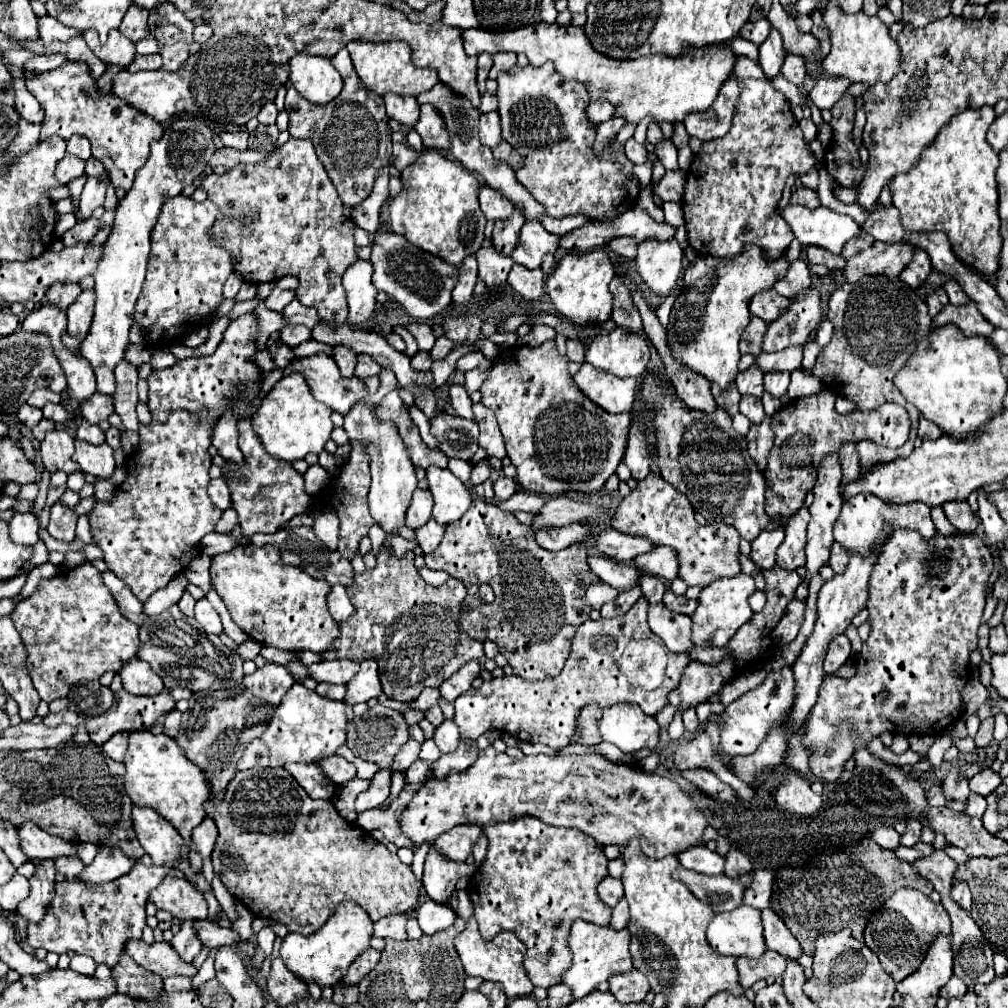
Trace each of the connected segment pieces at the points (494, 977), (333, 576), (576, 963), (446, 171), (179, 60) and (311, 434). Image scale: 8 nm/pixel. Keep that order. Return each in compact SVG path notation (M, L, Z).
M470 917L466 921L466 929L454 939L454 947L460 955L460 961L464 965L466 975L502 983L508 999L532 993L534 985L526 977L526 971L524 971L524 965L522 965L522 957L524 957L526 947L520 939L516 939L516 935L512 931L500 931L492 941L484 941L480 931L478 931L478 923L474 921L474 917Z
M290 527L290 529L278 529L276 533L272 535L266 535L266 533L258 533L258 535L252 535L250 537L252 545L272 545L272 547L278 547L280 549L280 557L286 565L294 565L294 567L300 567L302 571L306 571L310 577L324 577L330 585L334 583L340 583L344 587L348 587L352 583L352 575L354 575L354 569L350 565L348 559L342 559L342 555L338 551L330 551L326 547L322 547L322 541L316 539L314 535L314 529L312 527Z
M576 919L568 935L568 947L572 951L572 967L562 973L562 983L572 989L574 999L582 999L592 993L602 981L608 981L612 975L620 975L632 969L632 959L628 953L630 933L626 929L614 931L610 927L598 927L594 923Z
M428 149L402 171L400 179L402 193L390 201L392 231L450 265L460 265L464 257L476 255L484 243L486 227L486 217L478 205L480 181L476 173L446 159L442 153Z
M170 1L158 3L148 17L150 35L160 45L160 55L168 71L176 71L188 59L188 43L192 43L194 23L186 19Z
M290 373L282 377L262 401L260 409L254 415L254 429L270 455L284 461L298 461L308 453L324 451L324 445L330 441L334 429L330 419L332 413L334 411L330 407L318 403L312 397L304 375Z

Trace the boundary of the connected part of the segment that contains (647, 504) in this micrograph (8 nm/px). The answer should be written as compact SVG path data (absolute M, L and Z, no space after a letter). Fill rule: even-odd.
M650 473L644 481L638 483L638 487L622 499L614 519L612 519L612 527L624 533L632 533L632 535L644 535L648 539L652 539L656 545L670 545L678 551L678 561L680 561L680 579L686 581L686 585L700 585L706 587L712 581L720 579L720 577L734 577L740 573L740 535L738 531L734 531L734 527L726 525L726 523L712 523L712 525L698 525L694 519L694 507L690 505L690 501L686 499L686 495L682 495L674 485L666 483L660 473Z

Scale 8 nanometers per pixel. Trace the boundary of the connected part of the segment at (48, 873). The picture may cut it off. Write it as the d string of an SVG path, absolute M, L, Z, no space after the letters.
M50 859L42 861L40 867L36 867L34 877L30 879L30 895L18 905L18 913L22 915L26 925L42 921L42 915L46 913L50 899L54 899L54 877L56 871Z

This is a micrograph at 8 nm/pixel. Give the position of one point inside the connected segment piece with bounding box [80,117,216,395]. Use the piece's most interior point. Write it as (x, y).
(178, 159)

